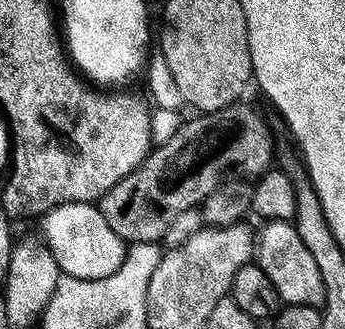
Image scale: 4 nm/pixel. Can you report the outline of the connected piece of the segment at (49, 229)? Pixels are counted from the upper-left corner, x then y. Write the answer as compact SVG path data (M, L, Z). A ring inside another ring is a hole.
M95 203L58 205L44 213L40 222L39 235L54 254L63 275L83 280L106 278L126 259L124 241L106 226L106 218L102 218Z

